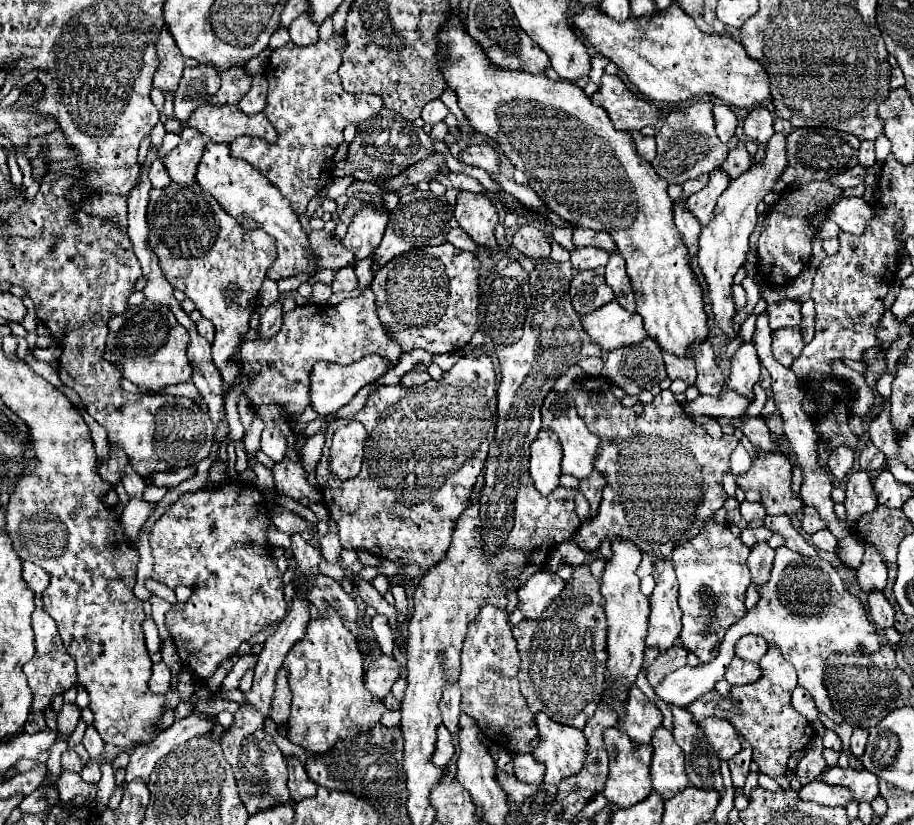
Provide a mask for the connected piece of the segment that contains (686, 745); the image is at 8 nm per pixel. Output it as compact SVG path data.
M670 707L674 715L674 739L686 753L686 773L696 789L714 789L720 797L724 795L724 781L720 775L720 761L700 733L700 727L692 723L692 715L682 707Z

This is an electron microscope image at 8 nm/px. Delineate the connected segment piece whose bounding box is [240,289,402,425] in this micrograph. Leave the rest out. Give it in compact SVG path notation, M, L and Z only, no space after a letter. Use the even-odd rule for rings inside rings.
M364 289L360 297L356 299L344 299L338 305L302 305L288 313L284 313L282 329L268 341L246 341L244 347L240 347L240 381L250 379L252 385L244 391L244 395L250 399L254 413L266 423L274 425L274 419L288 421L294 415L300 415L308 407L308 385L310 385L310 369L316 361L332 361L340 365L352 365L354 361L366 357L366 355L380 355L384 361L388 361L388 369L394 369L400 363L402 347L388 335L382 321L376 313L376 297L372 289Z

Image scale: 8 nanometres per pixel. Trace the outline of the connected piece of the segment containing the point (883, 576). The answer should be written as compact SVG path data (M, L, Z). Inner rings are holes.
M864 545L866 547L866 553L864 553L864 559L862 559L862 565L860 569L856 571L856 577L858 577L858 585L864 593L870 593L870 591L884 591L886 587L886 579L888 579L888 567L886 563L882 561L880 553L872 547L872 545Z

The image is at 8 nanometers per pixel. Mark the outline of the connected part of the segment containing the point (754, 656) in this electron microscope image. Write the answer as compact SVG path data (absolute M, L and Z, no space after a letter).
M756 635L740 637L740 641L736 643L736 657L746 661L760 661L766 649L768 649L768 643L762 637L756 637Z

